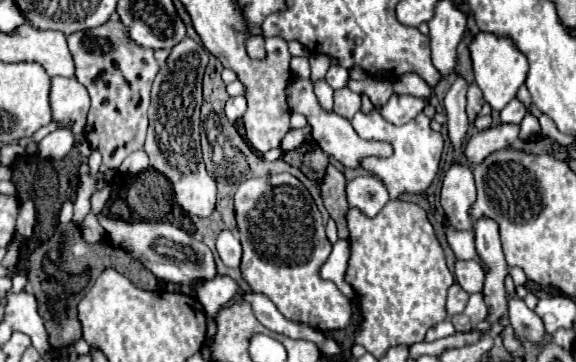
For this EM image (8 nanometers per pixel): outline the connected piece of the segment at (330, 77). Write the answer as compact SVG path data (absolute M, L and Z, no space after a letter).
M332 64L328 74L326 74L326 82L336 90L336 88L344 88L348 84L350 76L348 76L348 70L342 68L340 64Z

